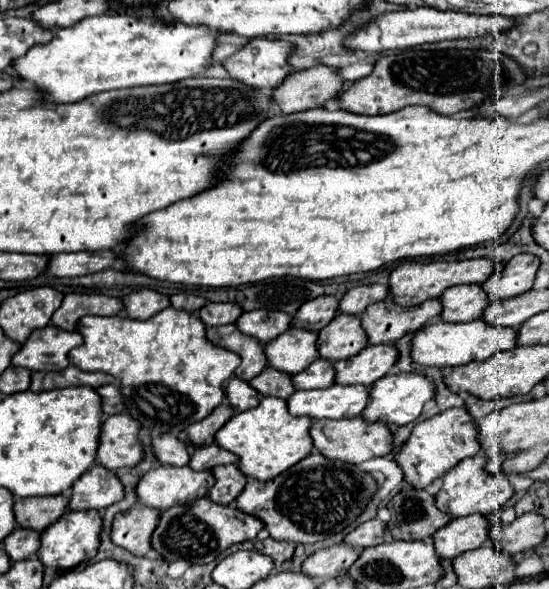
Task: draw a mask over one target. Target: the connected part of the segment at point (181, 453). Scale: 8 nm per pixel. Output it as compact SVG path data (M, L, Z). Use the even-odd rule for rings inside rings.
M164 433L154 441L154 453L162 465L188 465L190 463L190 445L178 437Z

